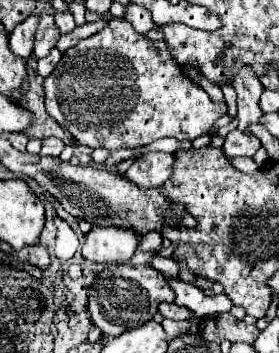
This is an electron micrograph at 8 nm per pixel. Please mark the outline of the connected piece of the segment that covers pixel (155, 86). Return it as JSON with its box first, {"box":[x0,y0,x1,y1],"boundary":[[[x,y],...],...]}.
{"box":[44,18,226,152],"boundary":[[[112,18],[104,30],[66,50],[58,66],[44,80],[44,92],[48,114],[70,132],[78,144],[106,148],[110,152],[120,148],[140,148],[164,136],[192,140],[206,134],[212,124],[226,114],[226,104],[214,104],[198,84],[188,76],[182,76],[182,70],[174,64],[164,40],[154,42],[134,32],[124,18]]]}

